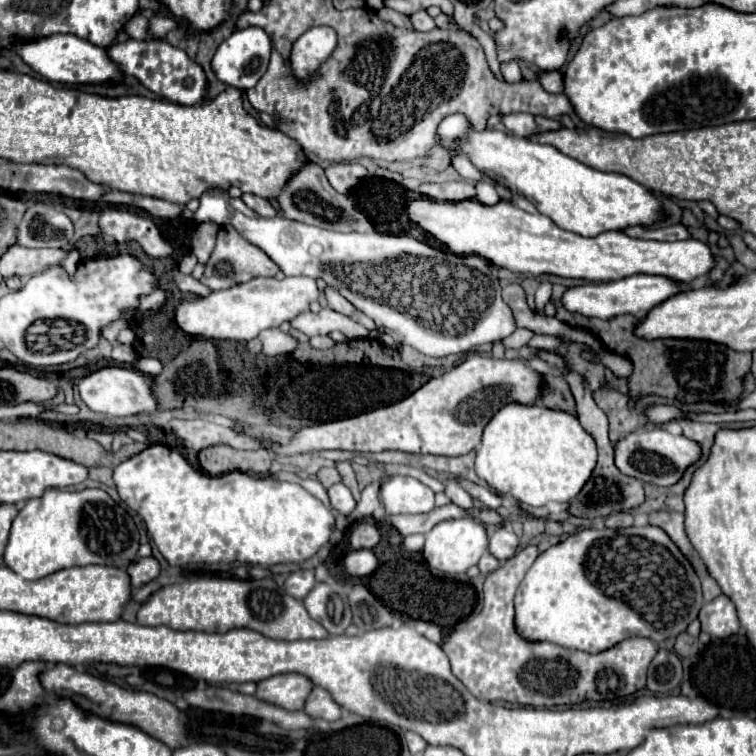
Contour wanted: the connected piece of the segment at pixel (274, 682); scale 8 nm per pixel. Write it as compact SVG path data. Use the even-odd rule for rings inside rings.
M275 675L257 683L255 697L267 703L275 703L287 711L299 711L303 709L311 689L313 683L307 683L303 675Z

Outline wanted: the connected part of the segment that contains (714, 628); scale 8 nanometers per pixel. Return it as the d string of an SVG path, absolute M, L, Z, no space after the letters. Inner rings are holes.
M719 595L717 599L705 603L701 607L699 621L701 621L701 629L717 639L731 637L739 631L737 611L727 595Z

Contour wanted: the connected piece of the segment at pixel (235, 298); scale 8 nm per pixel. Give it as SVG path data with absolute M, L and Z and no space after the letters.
M255 277L247 283L239 283L225 291L213 291L209 297L179 303L175 311L175 321L185 333L195 337L251 341L261 331L279 327L283 321L291 321L299 313L309 311L309 305L317 301L317 297L319 289L315 279L311 277Z

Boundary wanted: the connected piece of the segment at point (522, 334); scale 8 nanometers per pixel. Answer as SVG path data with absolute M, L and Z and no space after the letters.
M515 329L509 337L501 339L501 343L503 343L503 347L519 349L519 347L527 345L527 341L529 341L533 335L535 335L535 333L533 333L533 331L529 331L529 329Z

